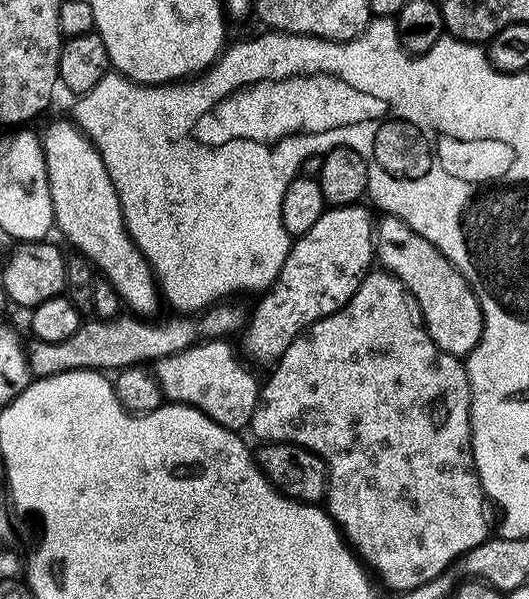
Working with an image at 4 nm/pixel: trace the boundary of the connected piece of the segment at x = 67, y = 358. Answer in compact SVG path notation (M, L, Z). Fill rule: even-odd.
M221 302L203 309L199 313L200 324L188 314L172 314L169 320L161 318L141 318L135 314L119 314L112 320L85 319L66 338L66 342L42 342L33 339L27 345L28 363L32 366L33 377L57 376L67 372L115 373L122 368L144 366L182 350L191 348L197 341L223 340L232 338L246 324L246 310L236 302Z

